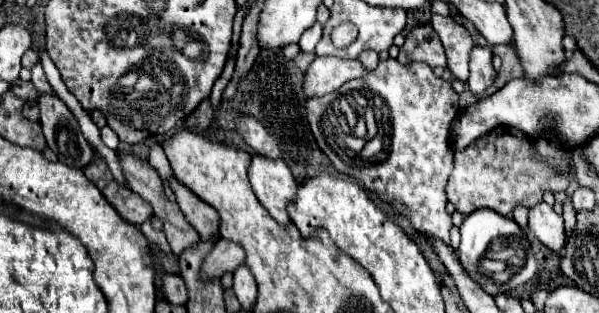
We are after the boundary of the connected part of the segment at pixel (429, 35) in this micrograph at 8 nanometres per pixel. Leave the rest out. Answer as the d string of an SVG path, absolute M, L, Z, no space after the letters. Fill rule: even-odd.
M431 25L413 27L413 31L405 37L405 45L401 47L397 61L401 65L423 61L433 69L433 73L437 73L437 77L441 77L443 71L447 69L443 45Z

